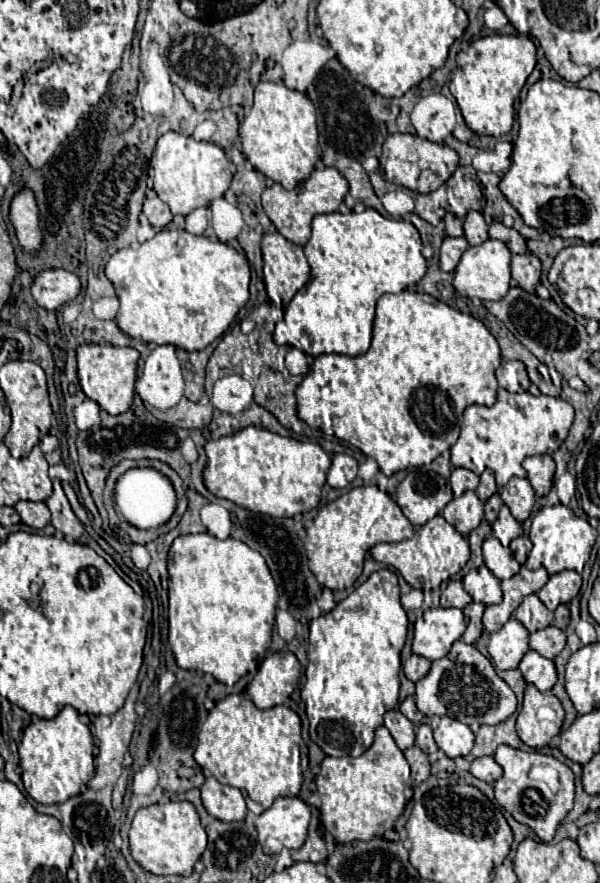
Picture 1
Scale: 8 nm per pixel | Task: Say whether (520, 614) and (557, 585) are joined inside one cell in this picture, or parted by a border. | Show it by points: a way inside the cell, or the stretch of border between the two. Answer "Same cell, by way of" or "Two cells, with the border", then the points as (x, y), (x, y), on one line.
Two cells, with the border (537, 594), (542, 603), (553, 612)

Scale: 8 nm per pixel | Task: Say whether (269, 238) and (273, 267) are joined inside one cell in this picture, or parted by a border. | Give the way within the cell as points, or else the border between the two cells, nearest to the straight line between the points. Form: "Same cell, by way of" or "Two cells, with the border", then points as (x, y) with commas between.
Same cell, by way of (266, 248), (271, 261)

